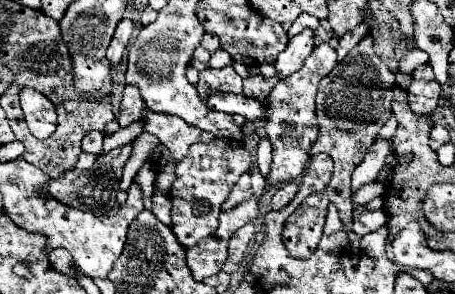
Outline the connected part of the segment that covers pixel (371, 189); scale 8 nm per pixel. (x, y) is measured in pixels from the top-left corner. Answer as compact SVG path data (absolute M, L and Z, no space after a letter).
M373 181L373 183L367 183L361 189L357 189L357 193L353 195L353 203L367 205L369 201L373 201L375 197L381 197L383 193L385 193L385 185L379 181Z

